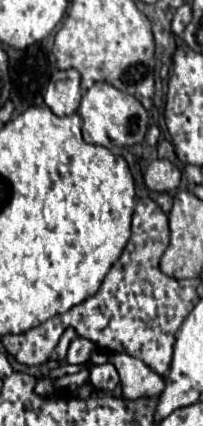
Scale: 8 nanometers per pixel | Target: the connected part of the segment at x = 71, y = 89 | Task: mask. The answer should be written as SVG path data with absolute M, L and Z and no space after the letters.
M75 69L55 71L51 75L45 103L55 115L71 115L77 113L81 101L81 87L79 87L79 73Z

